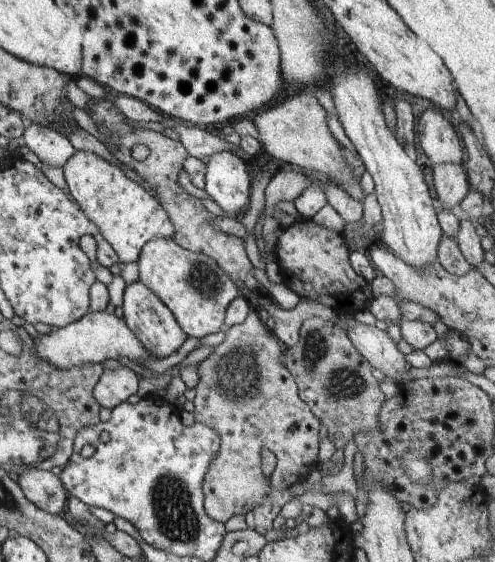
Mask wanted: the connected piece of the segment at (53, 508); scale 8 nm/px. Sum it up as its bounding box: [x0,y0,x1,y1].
[18,469,68,515]

